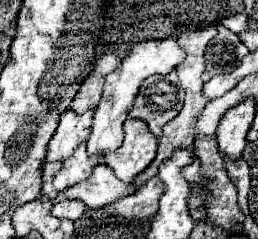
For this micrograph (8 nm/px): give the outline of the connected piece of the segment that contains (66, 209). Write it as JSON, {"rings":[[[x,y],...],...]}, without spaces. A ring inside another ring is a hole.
{"rings":[[[58,201],[52,205],[52,215],[54,217],[64,217],[64,219],[70,219],[70,221],[76,221],[84,215],[86,211],[86,205],[84,203],[78,203],[78,201]]]}

